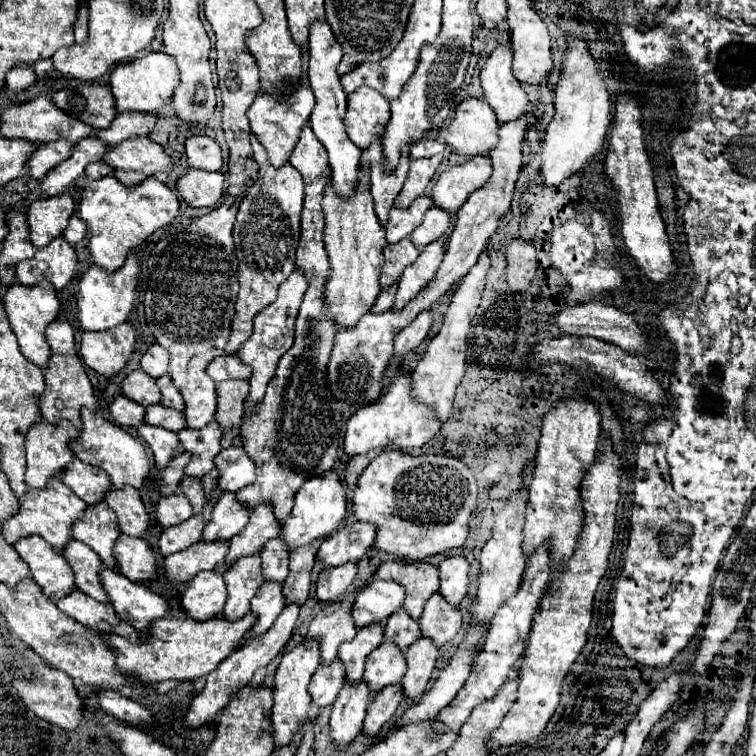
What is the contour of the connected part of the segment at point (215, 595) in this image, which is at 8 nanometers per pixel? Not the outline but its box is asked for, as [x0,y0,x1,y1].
[181,571,227,621]

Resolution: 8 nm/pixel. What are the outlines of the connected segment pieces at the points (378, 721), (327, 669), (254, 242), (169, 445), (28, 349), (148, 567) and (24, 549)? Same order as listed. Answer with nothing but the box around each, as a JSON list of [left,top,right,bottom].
[[363,683,403,737],[309,659,347,709],[225,135,303,353],[137,425,179,469],[3,283,59,369],[115,533,157,583],[15,535,75,603]]

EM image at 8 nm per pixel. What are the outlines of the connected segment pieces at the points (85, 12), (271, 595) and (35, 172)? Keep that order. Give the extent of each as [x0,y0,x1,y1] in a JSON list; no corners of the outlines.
[[73,3,89,43],[247,581,285,639],[29,139,73,179]]

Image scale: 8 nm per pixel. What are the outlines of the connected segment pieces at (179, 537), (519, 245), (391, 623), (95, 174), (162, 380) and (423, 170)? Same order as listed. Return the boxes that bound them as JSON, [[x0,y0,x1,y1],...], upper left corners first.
[[159,515,205,557],[507,239,539,293],[385,609,421,649],[85,161,113,179],[157,375,185,411],[395,155,443,209]]

